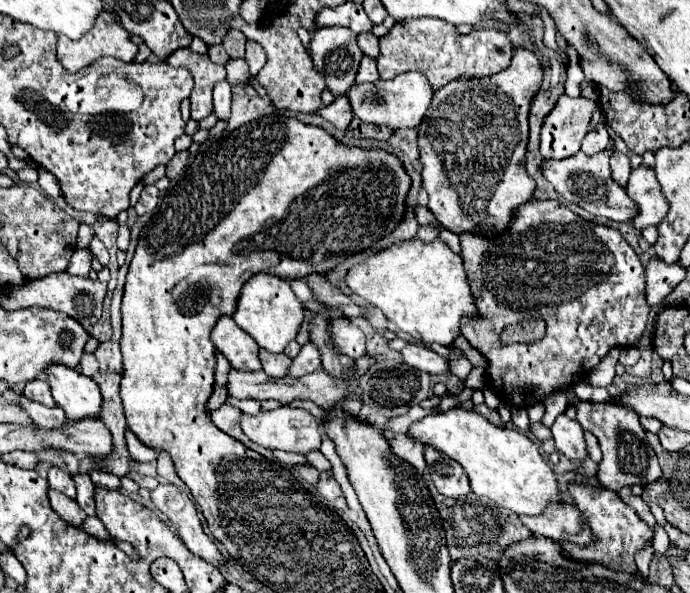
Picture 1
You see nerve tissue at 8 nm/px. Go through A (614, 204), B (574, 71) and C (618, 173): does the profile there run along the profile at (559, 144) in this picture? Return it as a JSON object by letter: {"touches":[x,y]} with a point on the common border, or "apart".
{"A":{"touches":[563,158]},"B":{"touches":[572,97]},"C":"apart"}

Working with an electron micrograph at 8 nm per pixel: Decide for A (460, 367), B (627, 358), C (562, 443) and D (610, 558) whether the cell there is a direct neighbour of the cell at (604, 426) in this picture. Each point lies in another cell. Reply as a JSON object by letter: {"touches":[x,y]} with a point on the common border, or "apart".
{"A":"apart","B":"apart","C":{"touches":[580,424]},"D":{"touches":[609,489]}}

